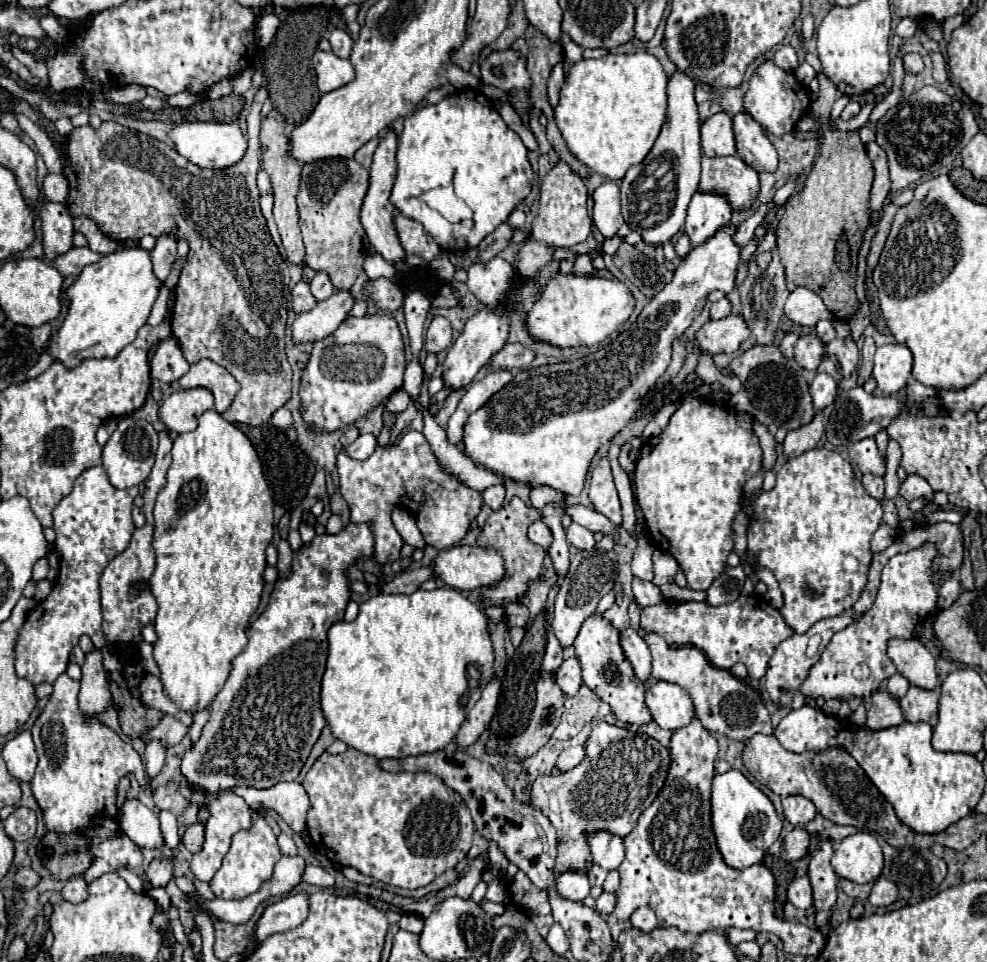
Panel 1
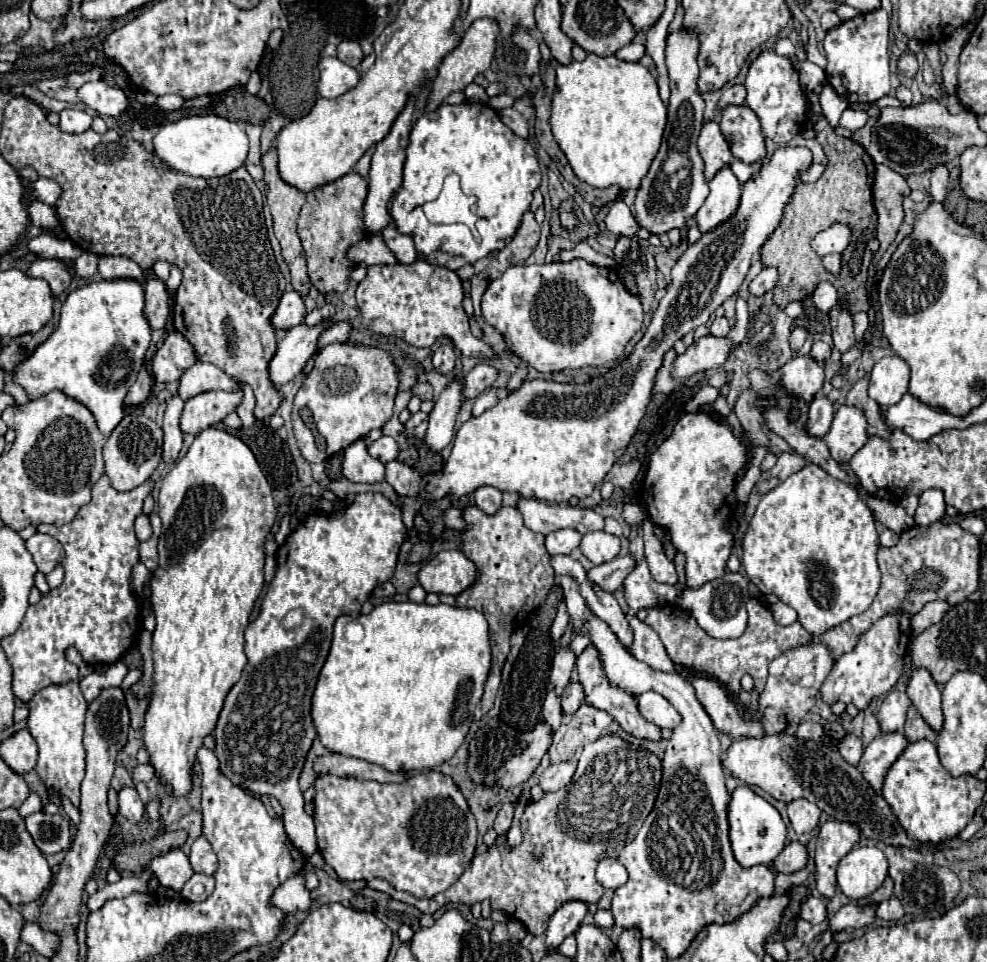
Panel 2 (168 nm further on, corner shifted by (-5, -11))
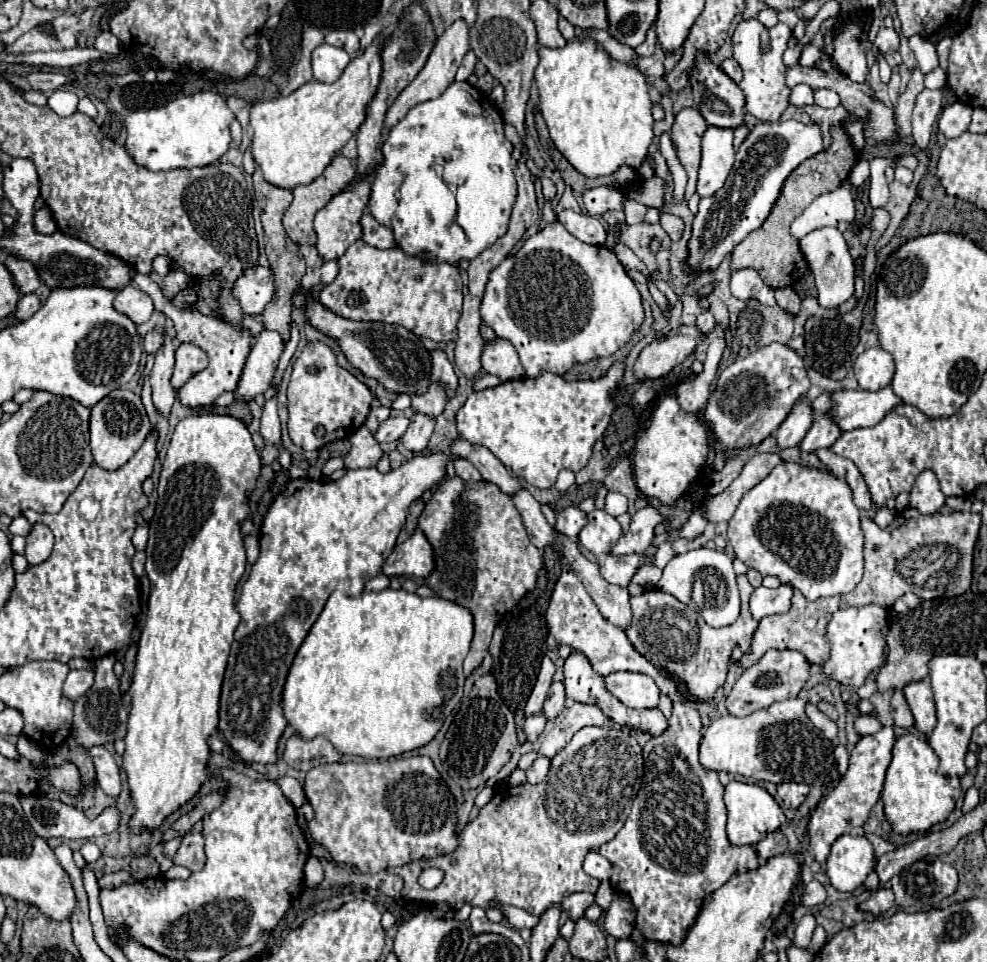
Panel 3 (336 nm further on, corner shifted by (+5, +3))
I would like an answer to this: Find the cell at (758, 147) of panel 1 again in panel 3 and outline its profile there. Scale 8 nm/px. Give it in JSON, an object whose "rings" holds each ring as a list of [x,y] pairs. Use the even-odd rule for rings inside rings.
{"rings":[[[698,54],[696,68],[690,74],[690,86],[692,86],[692,92],[694,92],[694,100],[700,106],[700,114],[704,116],[704,120],[710,126],[736,130],[738,126],[744,124],[744,114],[746,114],[746,110],[744,110],[744,104],[746,104],[744,102],[744,94],[738,88],[738,84],[734,84],[718,66],[712,64],[710,56]]]}

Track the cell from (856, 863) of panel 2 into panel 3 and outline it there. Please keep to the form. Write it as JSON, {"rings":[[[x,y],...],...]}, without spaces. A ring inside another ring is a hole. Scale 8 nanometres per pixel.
{"rings":[[[844,834],[832,844],[826,874],[836,890],[852,892],[874,870],[874,862],[874,848],[868,838]]]}

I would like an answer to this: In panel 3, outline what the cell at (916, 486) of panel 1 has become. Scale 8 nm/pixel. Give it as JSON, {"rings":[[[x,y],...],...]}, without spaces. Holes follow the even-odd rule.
{"rings":[[[924,470],[922,474],[918,474],[916,484],[910,492],[910,506],[922,514],[934,514],[938,508],[944,506],[944,494],[940,492],[934,472]]]}

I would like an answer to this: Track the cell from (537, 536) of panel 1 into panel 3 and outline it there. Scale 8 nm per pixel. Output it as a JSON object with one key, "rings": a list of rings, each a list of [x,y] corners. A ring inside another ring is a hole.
{"rings":[[[570,506],[570,508],[566,508],[564,512],[560,512],[560,514],[556,516],[556,524],[554,524],[556,532],[568,536],[568,538],[574,540],[574,542],[578,542],[578,532],[580,532],[584,526],[586,526],[586,514],[580,512],[576,506]]]}

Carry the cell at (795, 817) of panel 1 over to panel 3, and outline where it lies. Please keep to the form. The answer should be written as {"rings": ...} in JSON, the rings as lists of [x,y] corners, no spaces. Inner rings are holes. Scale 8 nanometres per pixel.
{"rings":[[[784,782],[784,784],[778,784],[778,796],[782,798],[784,808],[796,810],[804,804],[804,800],[808,796],[808,786],[798,784],[798,782]]]}

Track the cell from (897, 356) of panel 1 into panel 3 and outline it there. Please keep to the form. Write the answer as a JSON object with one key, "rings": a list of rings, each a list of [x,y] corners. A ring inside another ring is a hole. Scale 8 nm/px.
{"rings":[[[868,348],[854,362],[854,374],[862,390],[880,390],[892,382],[896,364],[884,348]]]}

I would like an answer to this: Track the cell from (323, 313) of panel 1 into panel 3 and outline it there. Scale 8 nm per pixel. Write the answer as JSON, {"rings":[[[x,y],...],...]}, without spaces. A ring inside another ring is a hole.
{"rings":[[[262,330],[250,348],[244,372],[240,376],[240,384],[236,388],[236,398],[252,400],[256,394],[262,394],[276,372],[280,354],[286,342],[276,330]]]}

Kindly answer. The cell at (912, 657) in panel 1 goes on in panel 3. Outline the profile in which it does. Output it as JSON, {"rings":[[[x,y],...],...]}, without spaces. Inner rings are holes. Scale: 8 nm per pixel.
{"rings":[[[926,680],[910,682],[904,686],[904,696],[916,720],[916,730],[920,734],[930,734],[936,726],[936,706],[932,700],[932,686]]]}

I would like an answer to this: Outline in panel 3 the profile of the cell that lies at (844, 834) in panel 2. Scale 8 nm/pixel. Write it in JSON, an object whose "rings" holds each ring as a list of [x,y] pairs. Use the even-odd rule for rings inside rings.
{"rings":[[[884,726],[876,734],[862,736],[860,742],[850,752],[850,766],[848,766],[848,772],[842,776],[840,784],[826,798],[822,798],[818,806],[812,810],[812,816],[806,828],[806,838],[808,838],[808,850],[818,864],[826,862],[830,854],[830,846],[834,844],[838,836],[852,832],[854,828],[862,826],[868,820],[870,810],[878,802],[880,792],[882,792],[884,774],[892,760],[894,740],[896,736],[894,736],[892,726]]]}

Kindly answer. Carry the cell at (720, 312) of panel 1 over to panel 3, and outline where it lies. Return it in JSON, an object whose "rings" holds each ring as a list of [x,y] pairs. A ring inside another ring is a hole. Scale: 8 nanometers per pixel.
{"rings":[[[704,310],[704,312],[698,316],[698,320],[696,320],[696,326],[698,326],[704,334],[708,334],[708,332],[714,328],[714,324],[716,324],[716,320],[714,320],[714,316],[712,316],[710,310]]]}

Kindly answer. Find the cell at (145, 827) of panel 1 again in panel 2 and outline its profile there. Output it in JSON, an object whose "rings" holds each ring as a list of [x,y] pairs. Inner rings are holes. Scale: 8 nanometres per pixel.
{"rings":[[[122,786],[118,790],[118,808],[118,812],[132,822],[142,822],[144,818],[144,804],[140,802],[136,788],[132,786]]]}

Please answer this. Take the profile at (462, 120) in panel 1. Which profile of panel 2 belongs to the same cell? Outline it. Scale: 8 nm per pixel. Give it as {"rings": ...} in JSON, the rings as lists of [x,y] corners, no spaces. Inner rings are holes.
{"rings":[[[480,102],[444,104],[436,112],[422,114],[410,132],[410,142],[406,146],[406,162],[403,166],[402,188],[398,190],[398,194],[402,192],[402,196],[394,198],[390,214],[392,214],[396,230],[400,230],[400,234],[412,236],[420,260],[458,270],[466,264],[474,264],[476,260],[480,260],[496,250],[502,250],[514,238],[514,234],[522,222],[522,214],[530,208],[532,192],[538,186],[540,186],[540,168],[538,168],[534,148],[524,138],[516,136],[506,124],[502,124],[502,120],[494,108],[490,108],[488,104],[480,104]],[[452,172],[456,172],[460,176],[462,192],[466,196],[476,196],[476,200],[480,200],[476,206],[476,214],[488,216],[488,244],[484,244],[478,236],[468,234],[466,228],[462,228],[464,232],[460,232],[460,230],[450,232],[450,226],[446,226],[446,224],[432,224],[432,222],[428,222],[428,218],[424,216],[422,210],[416,210],[418,206],[426,204],[428,200],[438,198],[444,178]]]}

